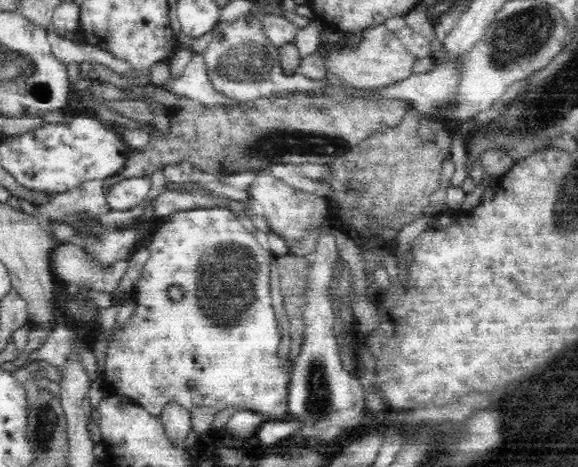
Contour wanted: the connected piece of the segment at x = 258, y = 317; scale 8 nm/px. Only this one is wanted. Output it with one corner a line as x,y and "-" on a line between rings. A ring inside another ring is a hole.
187,209
170,214
162,227
155,229
152,241
148,243
148,259
144,265
143,271
139,277
138,284
134,288
134,297
138,304
136,314
129,320
126,327
114,333
111,341
108,343
107,355
103,375
105,376
106,389
116,389
132,396
136,402
140,402
150,413
159,416
164,402
172,396
180,398
186,406
196,401
200,396
204,396
206,402
212,402
220,407
236,405
240,409
250,409
258,411
269,419
287,418
287,386
289,374
279,368
280,360
276,353
280,343
280,330
274,318
271,297
269,294
269,268
268,264
272,254
266,253
260,247
253,234
248,232
244,225
227,209
-
178,283
184,286
184,299
180,303
170,301
167,291
170,285
-
198,380
200,387
198,391
190,391
187,388
188,381

